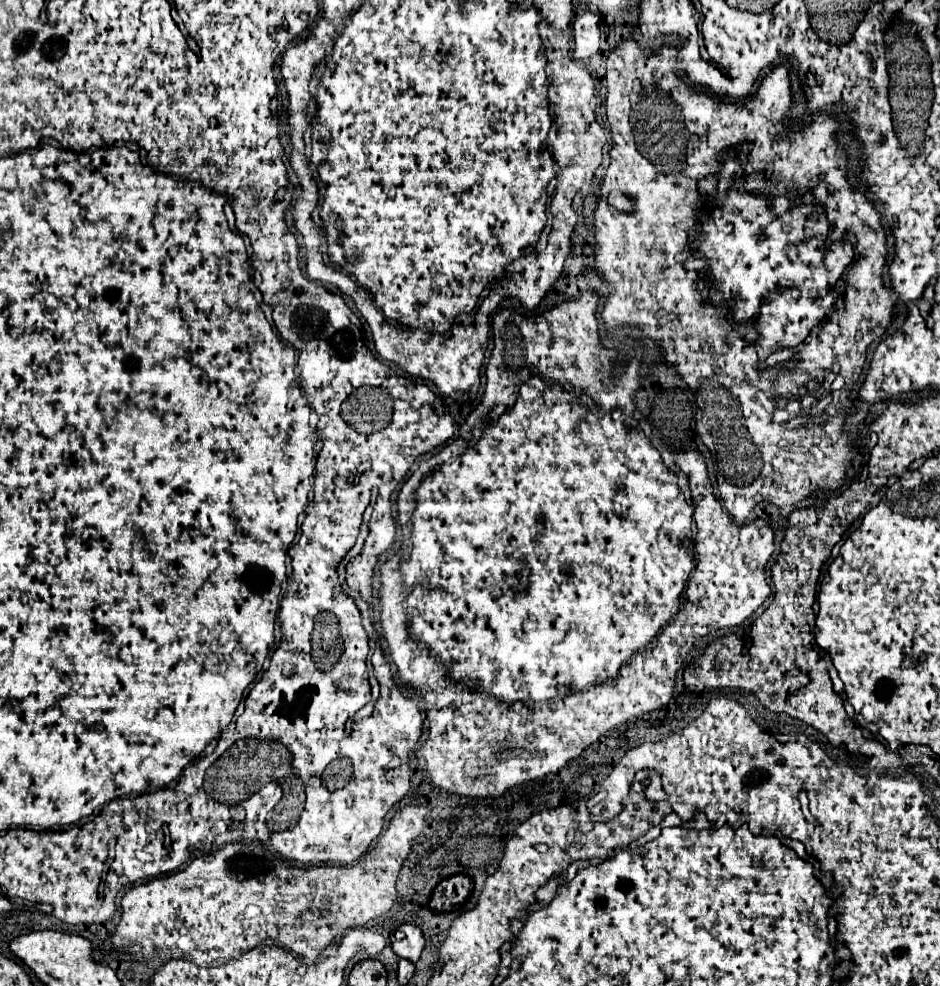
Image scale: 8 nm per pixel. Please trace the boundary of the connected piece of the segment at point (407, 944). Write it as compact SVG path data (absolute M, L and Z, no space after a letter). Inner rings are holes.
M402 924L396 930L402 932L404 938L398 938L396 932L390 934L390 942L392 942L394 954L398 958L406 958L410 962L416 962L420 958L422 948L424 948L424 936L422 936L420 928L414 926L414 924Z

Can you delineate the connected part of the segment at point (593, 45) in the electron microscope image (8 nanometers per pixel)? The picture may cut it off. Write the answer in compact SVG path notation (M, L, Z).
M584 12L574 22L574 58L576 60L590 58L598 50L598 40L600 40L600 30L596 14Z

